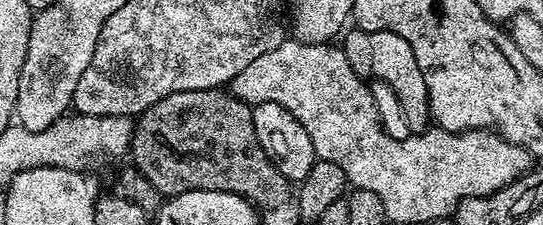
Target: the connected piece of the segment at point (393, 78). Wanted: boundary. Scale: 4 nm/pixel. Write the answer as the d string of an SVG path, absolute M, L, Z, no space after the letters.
M352 27L343 34L340 46L348 58L348 63L358 76L365 79L381 77L393 89L403 107L404 117L411 134L429 130L432 120L427 85L416 63L416 57L413 56L412 47L404 37L398 37L391 31L373 32Z

